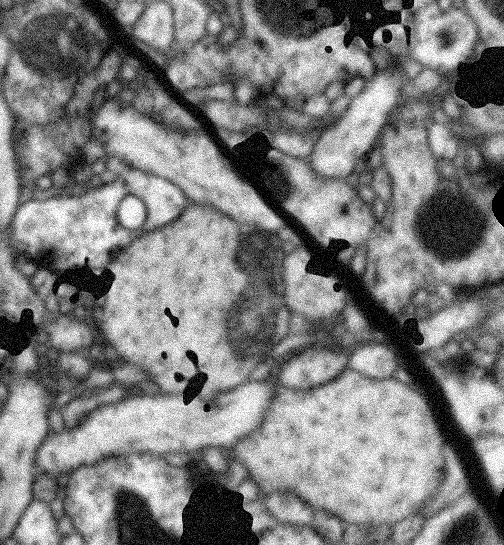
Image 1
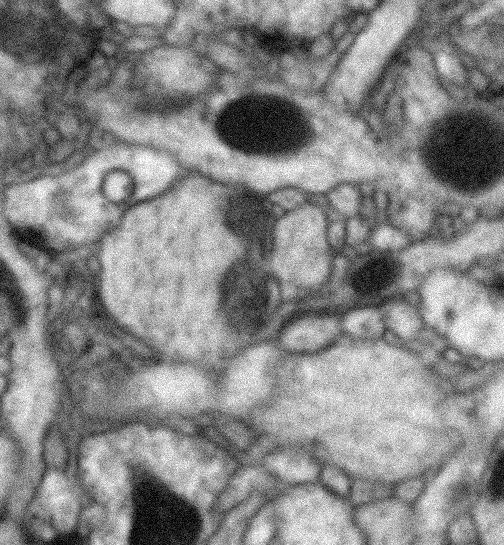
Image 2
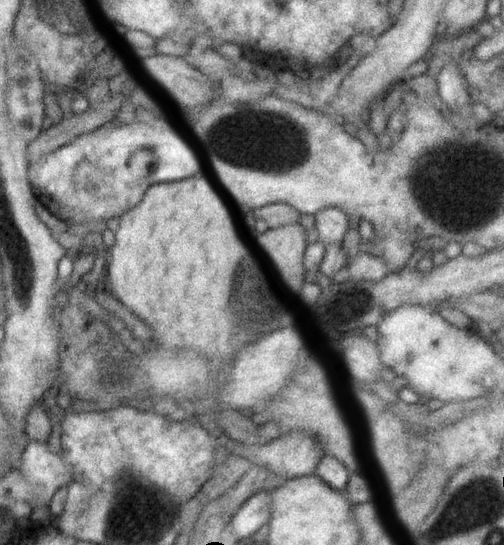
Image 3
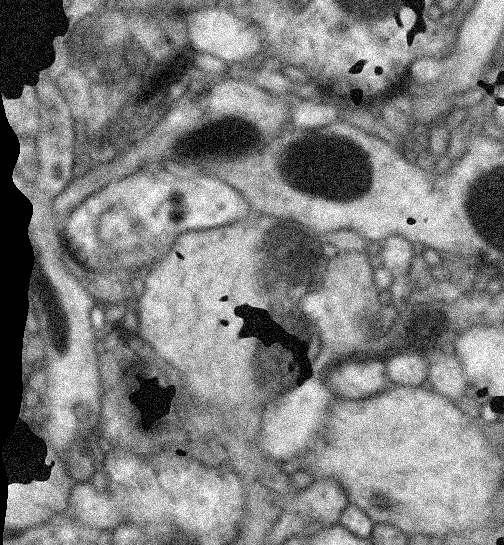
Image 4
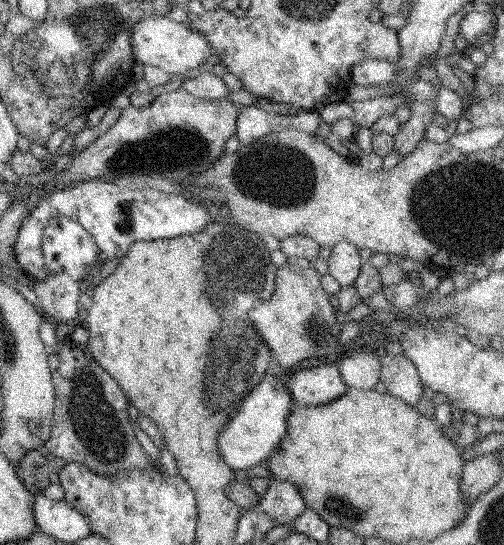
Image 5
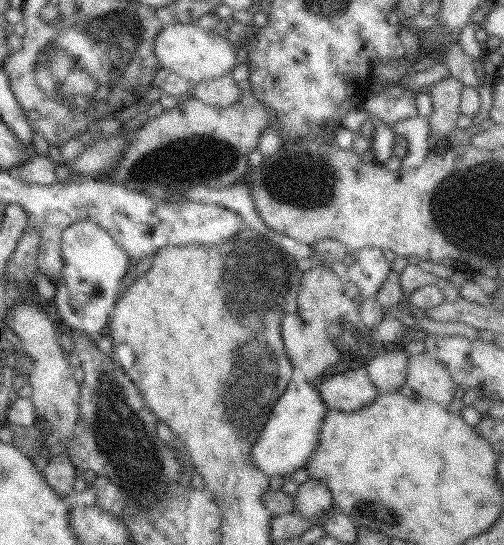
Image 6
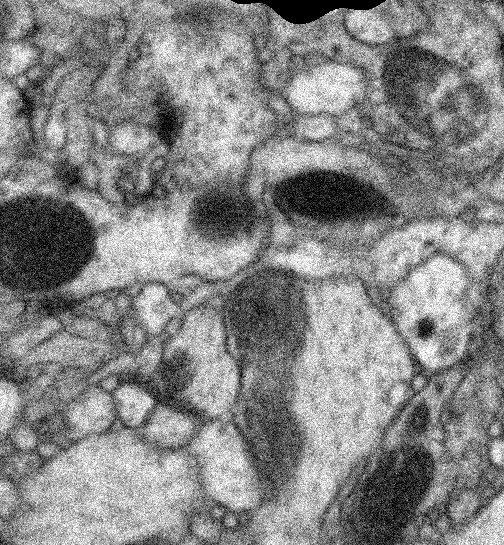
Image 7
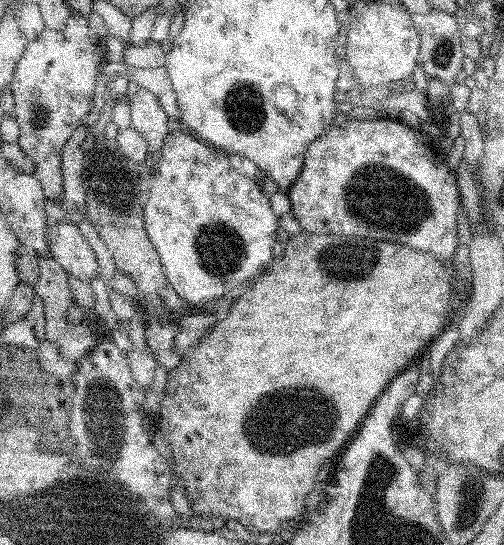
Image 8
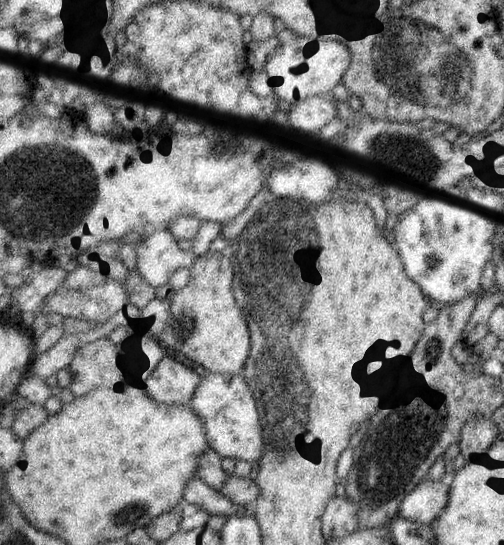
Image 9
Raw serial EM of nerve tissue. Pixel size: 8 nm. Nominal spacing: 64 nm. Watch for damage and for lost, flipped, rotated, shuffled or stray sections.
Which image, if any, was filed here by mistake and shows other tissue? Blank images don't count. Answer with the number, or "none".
8

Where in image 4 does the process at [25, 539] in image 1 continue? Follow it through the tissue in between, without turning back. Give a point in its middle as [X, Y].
[96, 509]

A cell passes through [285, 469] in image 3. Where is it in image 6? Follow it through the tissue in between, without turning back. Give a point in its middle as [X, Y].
[313, 497]

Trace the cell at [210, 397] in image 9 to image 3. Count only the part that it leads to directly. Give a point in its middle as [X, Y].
[261, 368]

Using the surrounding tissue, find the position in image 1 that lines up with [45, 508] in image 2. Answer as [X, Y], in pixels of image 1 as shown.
[30, 536]

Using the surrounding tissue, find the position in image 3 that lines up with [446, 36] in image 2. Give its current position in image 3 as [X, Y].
[455, 66]

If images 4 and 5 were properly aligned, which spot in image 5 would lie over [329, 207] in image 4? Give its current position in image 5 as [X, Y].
[275, 214]

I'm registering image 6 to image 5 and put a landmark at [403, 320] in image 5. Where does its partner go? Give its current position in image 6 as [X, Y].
[427, 322]

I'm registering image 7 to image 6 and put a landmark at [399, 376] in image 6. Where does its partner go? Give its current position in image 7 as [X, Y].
[123, 410]

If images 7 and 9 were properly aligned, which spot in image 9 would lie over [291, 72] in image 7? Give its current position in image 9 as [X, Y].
[279, 52]

